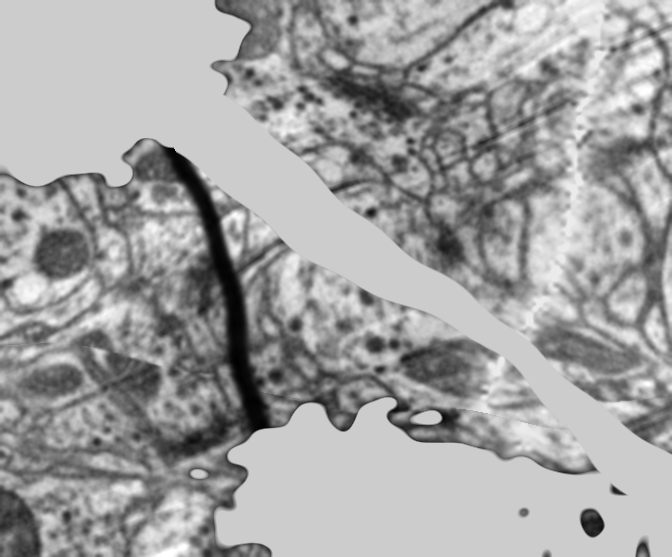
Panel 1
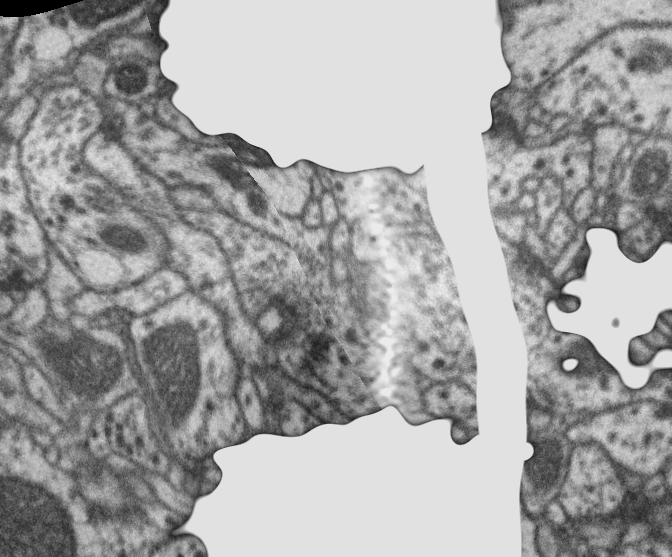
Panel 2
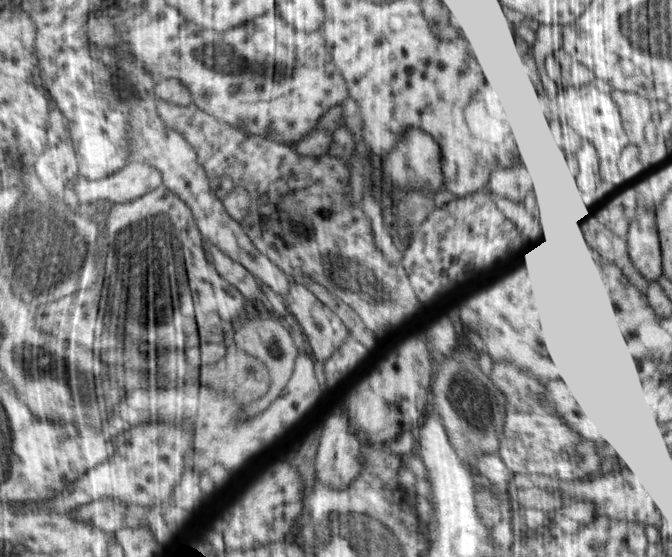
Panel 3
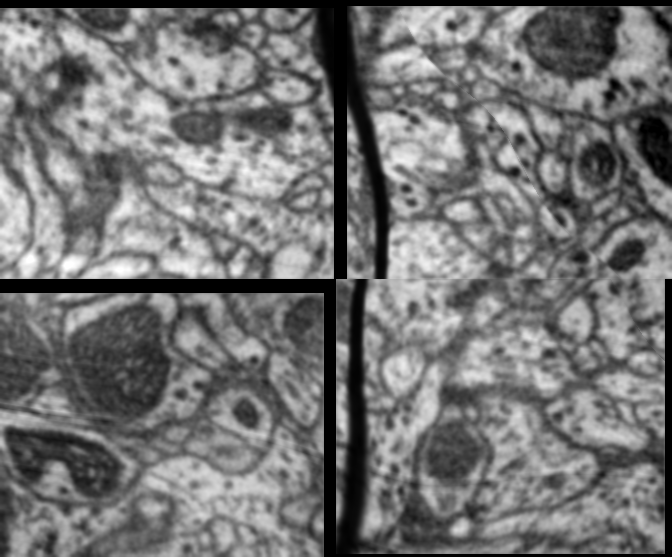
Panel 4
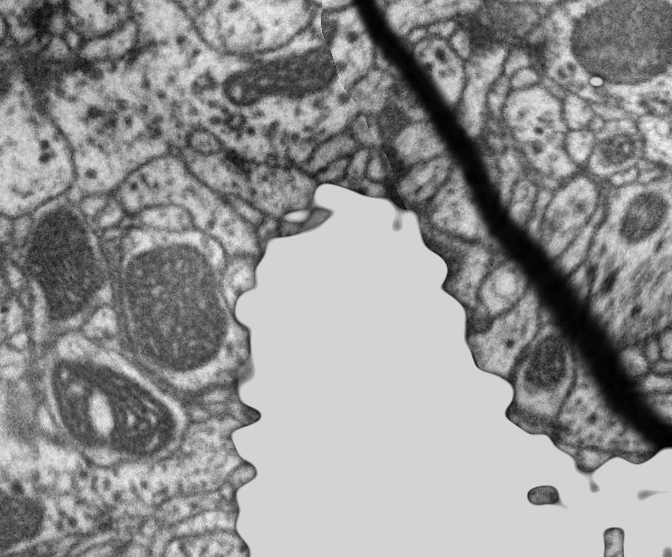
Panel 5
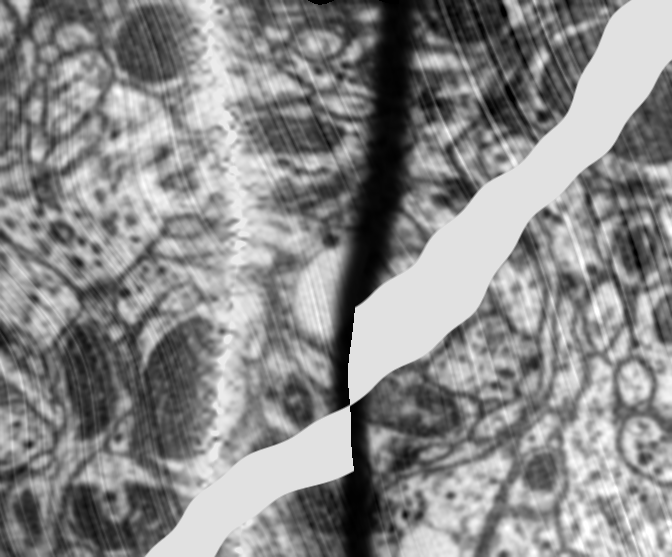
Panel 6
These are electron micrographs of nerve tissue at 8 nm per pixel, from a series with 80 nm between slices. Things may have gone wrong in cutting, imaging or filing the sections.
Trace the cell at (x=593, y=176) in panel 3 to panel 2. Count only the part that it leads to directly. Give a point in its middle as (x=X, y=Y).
(x=548, y=195)

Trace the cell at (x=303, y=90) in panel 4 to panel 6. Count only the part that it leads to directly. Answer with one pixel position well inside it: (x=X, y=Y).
(x=356, y=107)

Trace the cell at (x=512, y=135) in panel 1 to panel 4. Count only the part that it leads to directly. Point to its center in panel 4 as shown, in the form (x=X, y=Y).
(x=546, y=123)

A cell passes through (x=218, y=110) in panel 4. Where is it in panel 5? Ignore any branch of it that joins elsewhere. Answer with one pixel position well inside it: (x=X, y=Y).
(x=117, y=115)

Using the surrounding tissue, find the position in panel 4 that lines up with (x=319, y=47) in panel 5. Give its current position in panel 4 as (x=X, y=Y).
(x=279, y=103)

